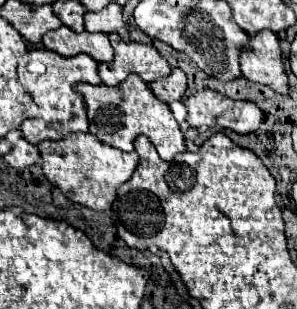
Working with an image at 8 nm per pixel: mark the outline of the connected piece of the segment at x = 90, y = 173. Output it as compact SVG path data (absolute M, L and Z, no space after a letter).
M75 133L61 141L43 141L37 145L43 157L43 173L45 177L57 185L65 197L75 203L81 203L93 211L109 211L117 187L121 187L135 171L139 163L139 155L119 151L111 145L101 143L97 137L93 139L89 133Z

